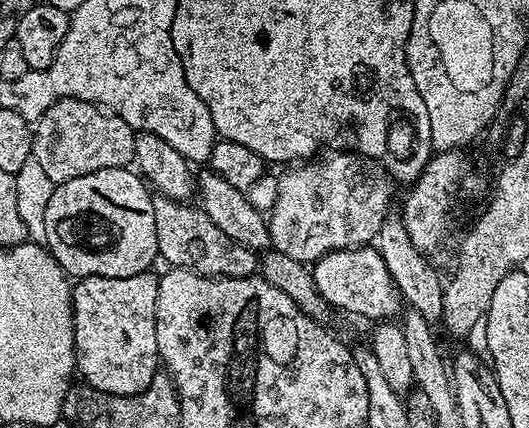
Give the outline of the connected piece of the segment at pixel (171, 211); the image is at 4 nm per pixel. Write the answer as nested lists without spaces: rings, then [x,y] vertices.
[[[158,195],[152,196],[151,202],[153,203],[153,224],[157,226],[159,256],[167,261],[168,266],[188,269],[206,277],[249,277],[260,268],[260,258],[256,250],[241,247],[241,243],[233,243],[233,239],[229,239],[229,235],[225,235],[225,231],[221,231],[221,227],[217,227],[217,223],[209,219],[209,215],[205,215],[203,208],[196,207],[194,204],[191,206],[187,201],[174,201]]]

